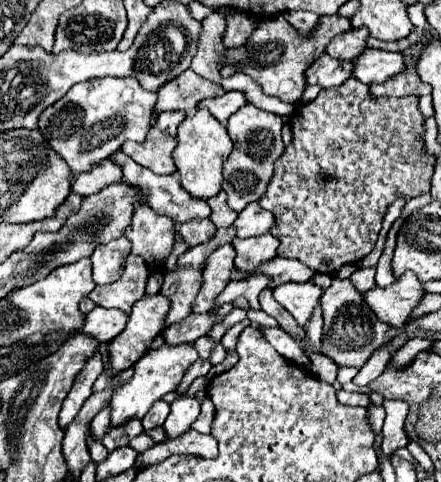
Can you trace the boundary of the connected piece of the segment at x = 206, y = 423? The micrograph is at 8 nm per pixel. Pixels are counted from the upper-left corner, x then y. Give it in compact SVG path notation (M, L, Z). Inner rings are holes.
M206 397L206 401L202 401L202 413L200 413L198 419L192 423L192 429L194 429L194 431L200 431L200 433L210 433L212 419L214 419L214 405L212 405L212 401Z

